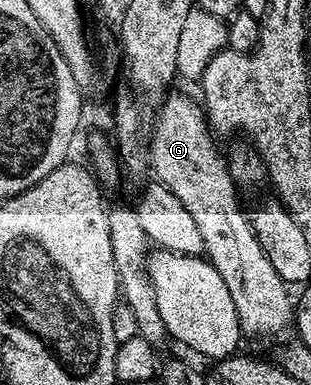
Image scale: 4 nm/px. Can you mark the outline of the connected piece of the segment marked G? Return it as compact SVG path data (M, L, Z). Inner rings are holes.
M169 93L159 103L154 114L154 133L148 144L148 161L151 173L156 173L155 181L165 186L174 196L178 196L182 208L190 212L198 233L202 236L203 253L209 264L222 276L230 297L234 300L234 312L238 312L240 332L245 339L248 338L276 338L284 329L291 327L294 322L294 298L288 295L289 283L274 272L274 264L270 264L270 256L262 248L256 235L256 226L248 223L240 202L236 199L238 187L233 182L228 163L222 150L216 147L217 139L214 137L212 127L208 125L203 105L184 94Z

